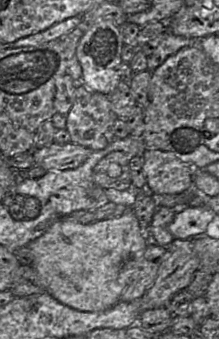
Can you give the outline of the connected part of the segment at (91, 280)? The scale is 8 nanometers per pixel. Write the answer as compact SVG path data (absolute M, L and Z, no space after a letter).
M99 194L100 220L86 221L76 213L59 214L53 218L47 231L29 243L35 269L44 291L60 303L84 312L102 311L120 301L121 287L118 276L124 263L139 256L146 248L147 241L138 228L138 223L129 209L123 208L128 200L111 200L111 196Z

